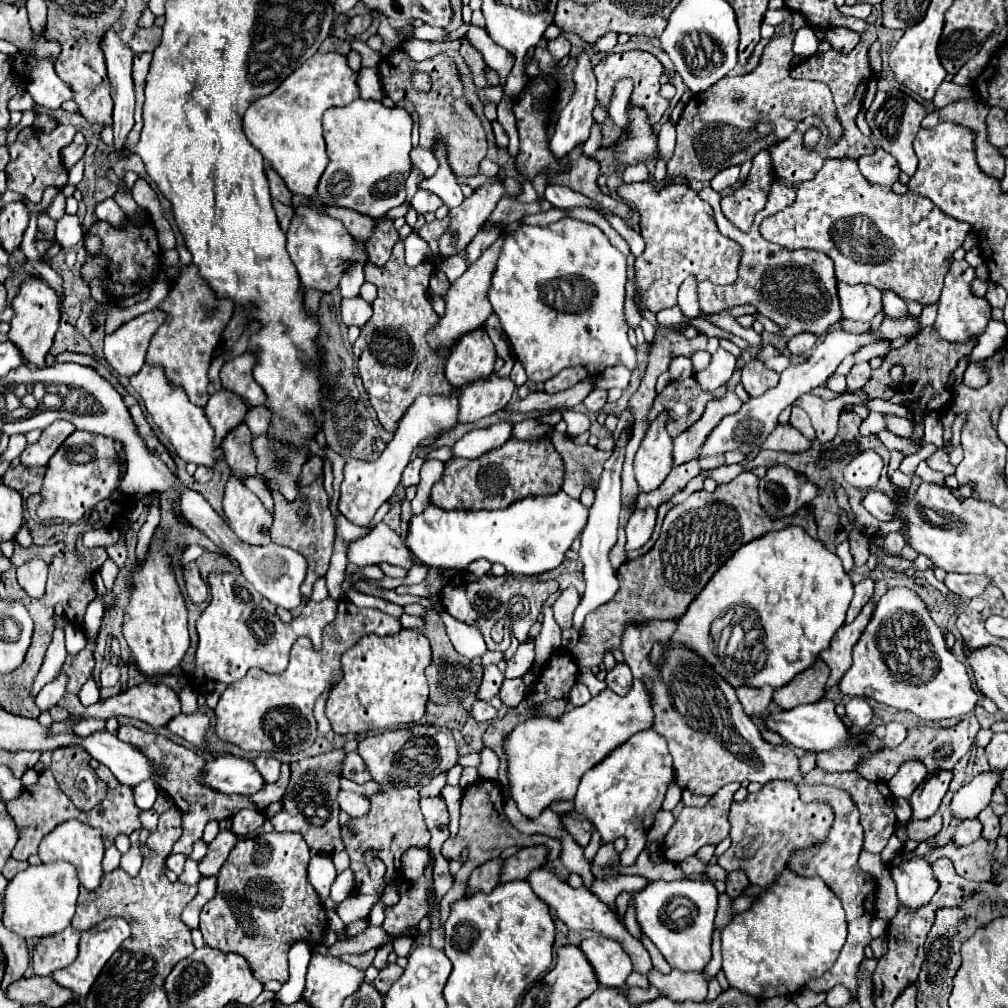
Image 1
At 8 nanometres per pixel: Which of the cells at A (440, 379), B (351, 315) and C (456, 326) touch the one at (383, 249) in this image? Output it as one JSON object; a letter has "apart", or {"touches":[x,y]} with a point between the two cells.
{"A":{"touches":[387,259]},"B":"apart","C":"apart"}

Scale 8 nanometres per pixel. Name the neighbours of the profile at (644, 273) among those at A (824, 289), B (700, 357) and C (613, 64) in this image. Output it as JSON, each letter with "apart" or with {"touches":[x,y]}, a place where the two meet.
{"A":{"touches":[725,236]},"B":"apart","C":"apart"}

